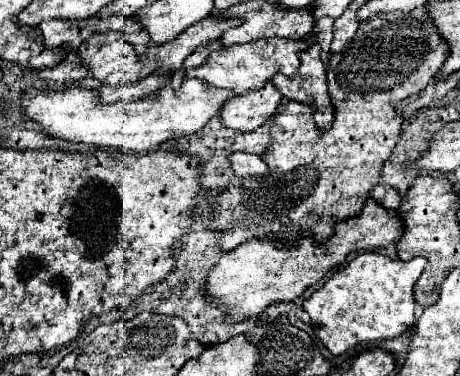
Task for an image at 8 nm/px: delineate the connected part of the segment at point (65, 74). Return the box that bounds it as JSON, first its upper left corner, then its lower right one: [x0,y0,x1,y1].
[36,50,86,86]

